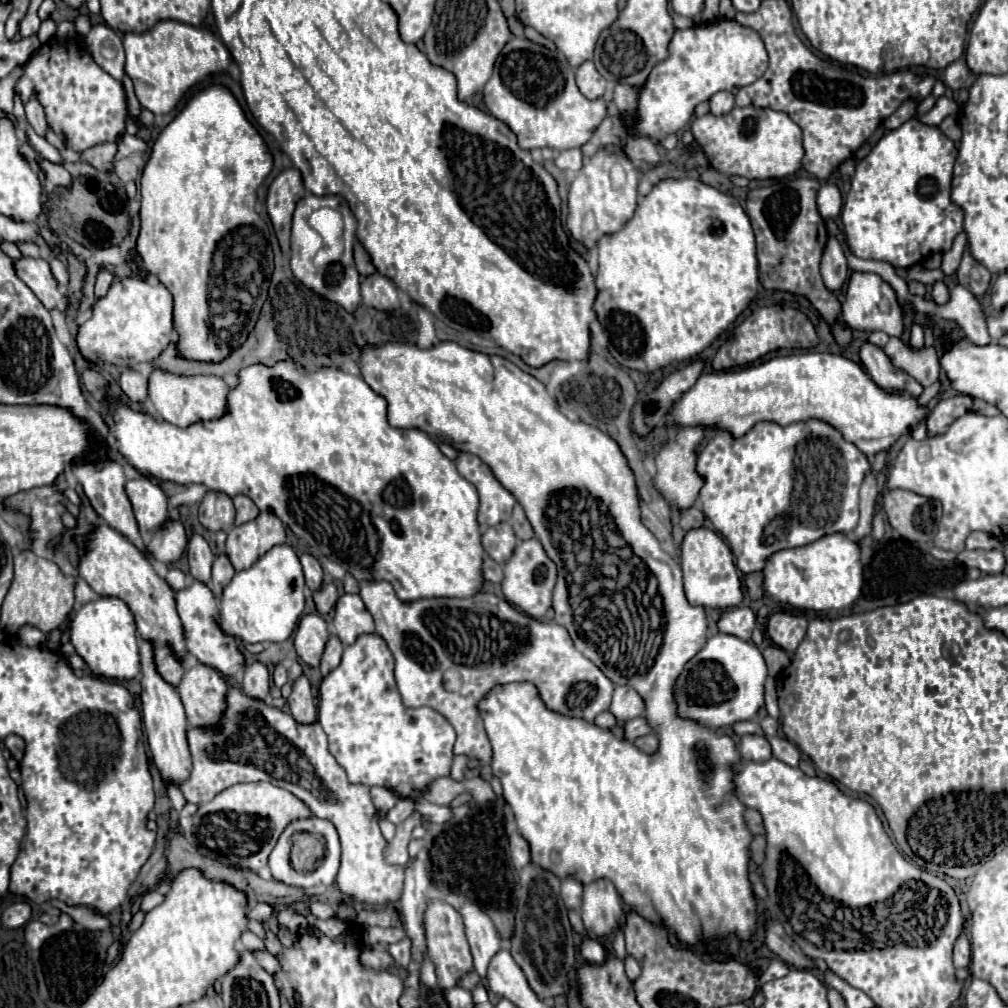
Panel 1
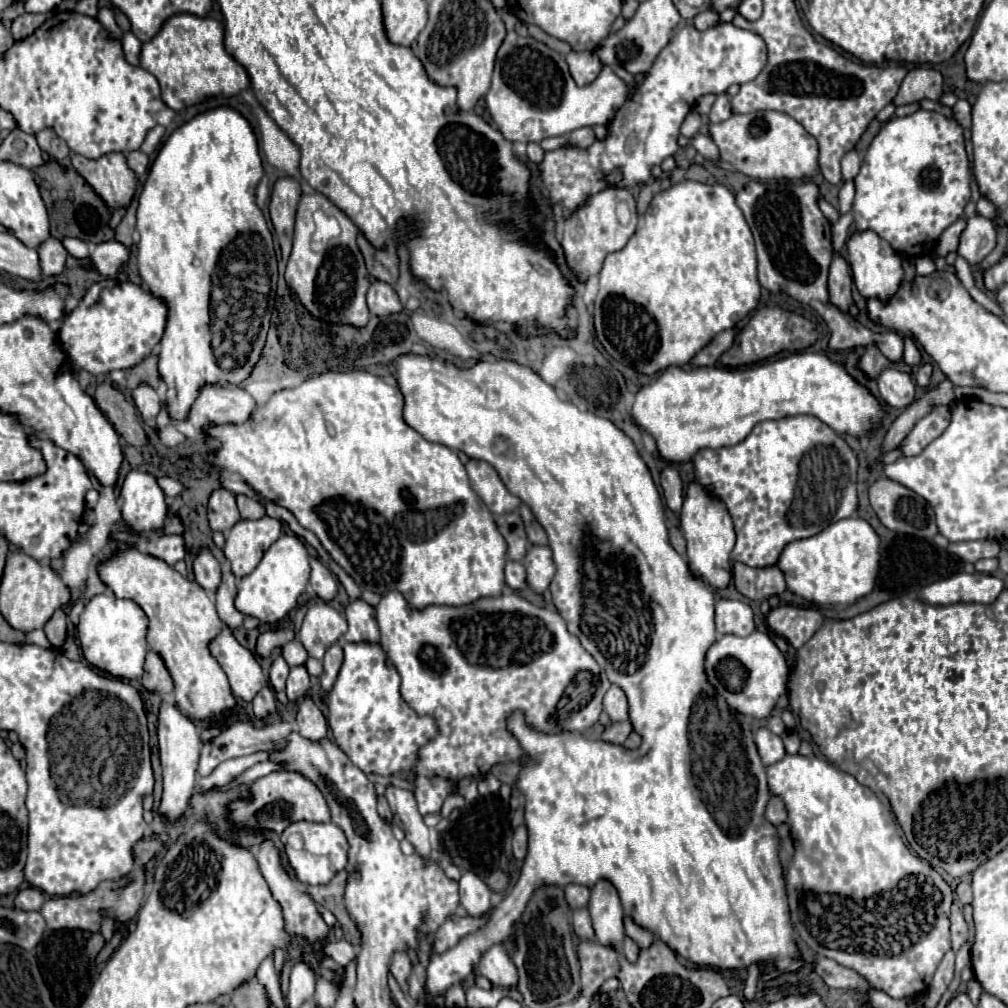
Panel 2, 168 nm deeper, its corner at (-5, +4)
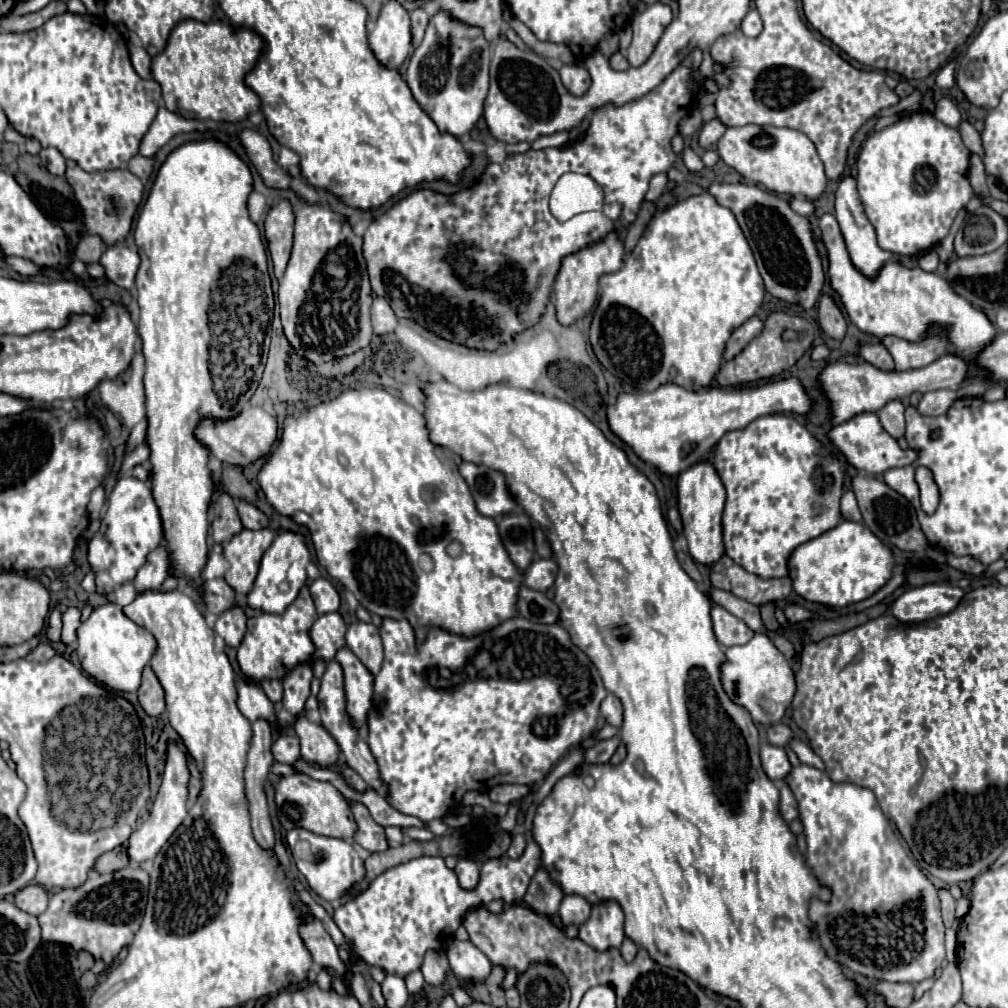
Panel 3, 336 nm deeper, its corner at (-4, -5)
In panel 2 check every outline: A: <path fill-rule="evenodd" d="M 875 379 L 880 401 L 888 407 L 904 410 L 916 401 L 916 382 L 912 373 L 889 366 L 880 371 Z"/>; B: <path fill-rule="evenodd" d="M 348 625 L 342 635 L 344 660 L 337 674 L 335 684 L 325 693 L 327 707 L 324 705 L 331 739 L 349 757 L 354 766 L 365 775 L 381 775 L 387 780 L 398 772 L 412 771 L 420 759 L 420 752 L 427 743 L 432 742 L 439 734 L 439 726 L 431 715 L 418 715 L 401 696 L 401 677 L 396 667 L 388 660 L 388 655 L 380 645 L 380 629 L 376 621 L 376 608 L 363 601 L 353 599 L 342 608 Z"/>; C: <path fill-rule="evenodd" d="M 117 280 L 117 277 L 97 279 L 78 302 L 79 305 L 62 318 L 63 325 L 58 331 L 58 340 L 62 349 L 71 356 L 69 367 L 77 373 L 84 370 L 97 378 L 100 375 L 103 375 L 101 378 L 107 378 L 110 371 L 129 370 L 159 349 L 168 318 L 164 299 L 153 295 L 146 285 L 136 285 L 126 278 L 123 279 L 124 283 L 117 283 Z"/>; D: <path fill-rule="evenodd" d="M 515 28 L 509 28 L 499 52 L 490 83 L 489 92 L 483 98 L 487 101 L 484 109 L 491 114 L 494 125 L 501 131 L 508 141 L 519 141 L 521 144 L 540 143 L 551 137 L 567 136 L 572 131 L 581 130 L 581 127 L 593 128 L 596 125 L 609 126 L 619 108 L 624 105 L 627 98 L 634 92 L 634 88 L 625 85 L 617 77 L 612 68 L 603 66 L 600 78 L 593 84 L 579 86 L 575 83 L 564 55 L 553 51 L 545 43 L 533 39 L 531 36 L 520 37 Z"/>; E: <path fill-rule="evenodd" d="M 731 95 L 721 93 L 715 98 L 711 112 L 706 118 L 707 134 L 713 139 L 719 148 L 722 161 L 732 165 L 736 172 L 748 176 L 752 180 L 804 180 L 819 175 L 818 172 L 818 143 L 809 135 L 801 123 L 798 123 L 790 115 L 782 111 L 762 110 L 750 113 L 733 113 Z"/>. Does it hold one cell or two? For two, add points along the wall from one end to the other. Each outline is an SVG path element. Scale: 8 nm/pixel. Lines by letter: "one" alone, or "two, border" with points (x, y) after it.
A: one
B: two, border (343, 642), (361, 642), (379, 642)
C: one
D: one
E: two, border (733, 113), (724, 120), (707, 122)

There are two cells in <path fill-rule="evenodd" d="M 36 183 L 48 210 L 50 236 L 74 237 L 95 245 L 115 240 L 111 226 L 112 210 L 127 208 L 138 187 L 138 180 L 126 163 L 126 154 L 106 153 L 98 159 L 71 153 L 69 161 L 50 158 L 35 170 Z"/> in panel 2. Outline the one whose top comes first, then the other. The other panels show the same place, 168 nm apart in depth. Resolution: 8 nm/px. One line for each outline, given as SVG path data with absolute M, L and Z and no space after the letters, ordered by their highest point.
M71 153L69 161L112 210L131 204L138 180L126 163L125 153L106 153L98 159Z
M50 158L35 170L36 183L48 210L50 236L60 239L74 237L95 245L115 240L111 226L112 208L104 202L70 161L59 162Z

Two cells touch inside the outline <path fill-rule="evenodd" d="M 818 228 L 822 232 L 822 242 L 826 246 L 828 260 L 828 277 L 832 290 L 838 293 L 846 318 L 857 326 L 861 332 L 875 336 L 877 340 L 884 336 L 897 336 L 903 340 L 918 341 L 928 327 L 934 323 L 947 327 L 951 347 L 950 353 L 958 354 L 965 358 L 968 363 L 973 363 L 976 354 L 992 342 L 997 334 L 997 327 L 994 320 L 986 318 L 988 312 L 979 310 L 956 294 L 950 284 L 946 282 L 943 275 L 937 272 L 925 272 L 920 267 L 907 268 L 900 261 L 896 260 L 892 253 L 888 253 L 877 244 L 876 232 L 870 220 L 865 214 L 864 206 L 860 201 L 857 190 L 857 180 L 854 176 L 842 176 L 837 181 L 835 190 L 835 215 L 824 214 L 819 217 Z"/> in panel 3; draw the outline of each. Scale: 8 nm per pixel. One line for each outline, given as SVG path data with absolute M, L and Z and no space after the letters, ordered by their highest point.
M845 175L842 176L840 181L837 181L837 190L835 190L835 217L840 226L847 250L850 253L850 259L852 259L852 263L856 265L856 268L861 270L862 274L874 277L886 262L895 258L892 253L888 253L878 246L874 226L872 226L865 214L864 206L860 201L857 190L857 180L855 180L854 176Z
M835 215L820 216L818 228L826 246L830 286L838 293L846 318L861 332L875 336L877 340L884 336L897 336L903 340L918 341L928 331L928 327L936 323L947 327L949 331L949 352L962 356L971 364L976 354L996 336L998 329L992 318L986 318L989 316L988 312L979 310L956 294L943 275L925 272L920 267L907 268L893 258L874 277L865 276L850 259Z

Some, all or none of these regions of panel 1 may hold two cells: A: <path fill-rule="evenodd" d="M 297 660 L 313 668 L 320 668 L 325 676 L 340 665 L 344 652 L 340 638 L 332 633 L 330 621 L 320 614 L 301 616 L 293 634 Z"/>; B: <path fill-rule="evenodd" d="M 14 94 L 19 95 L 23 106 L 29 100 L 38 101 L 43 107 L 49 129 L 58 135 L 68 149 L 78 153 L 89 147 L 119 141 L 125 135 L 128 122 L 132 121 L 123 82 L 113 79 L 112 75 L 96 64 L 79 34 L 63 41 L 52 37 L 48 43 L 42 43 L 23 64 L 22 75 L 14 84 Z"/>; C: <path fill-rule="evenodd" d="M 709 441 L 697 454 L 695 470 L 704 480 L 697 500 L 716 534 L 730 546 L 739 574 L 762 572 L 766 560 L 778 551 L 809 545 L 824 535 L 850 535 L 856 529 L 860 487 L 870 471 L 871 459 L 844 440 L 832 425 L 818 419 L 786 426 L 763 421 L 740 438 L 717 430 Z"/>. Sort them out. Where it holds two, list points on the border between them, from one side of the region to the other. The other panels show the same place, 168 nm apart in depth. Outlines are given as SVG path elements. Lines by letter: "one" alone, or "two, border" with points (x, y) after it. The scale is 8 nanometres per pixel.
A: two, border (332, 633), (323, 648), (319, 666)
B: one
C: one

